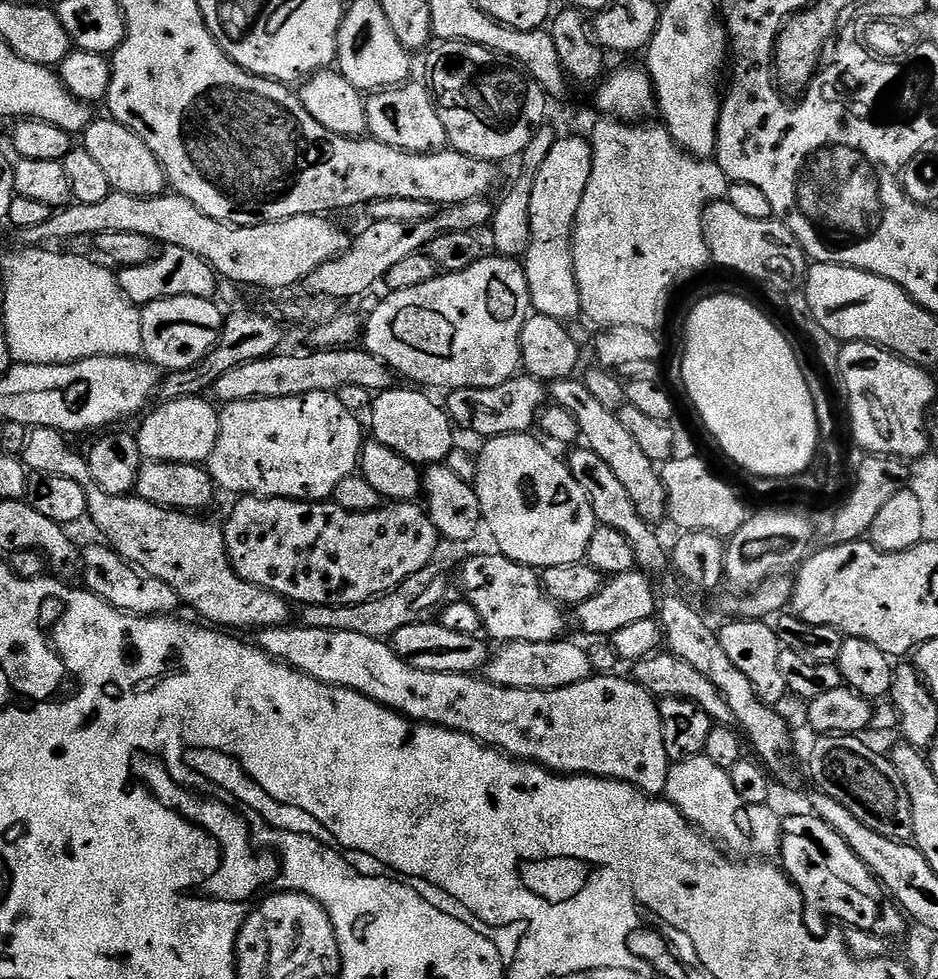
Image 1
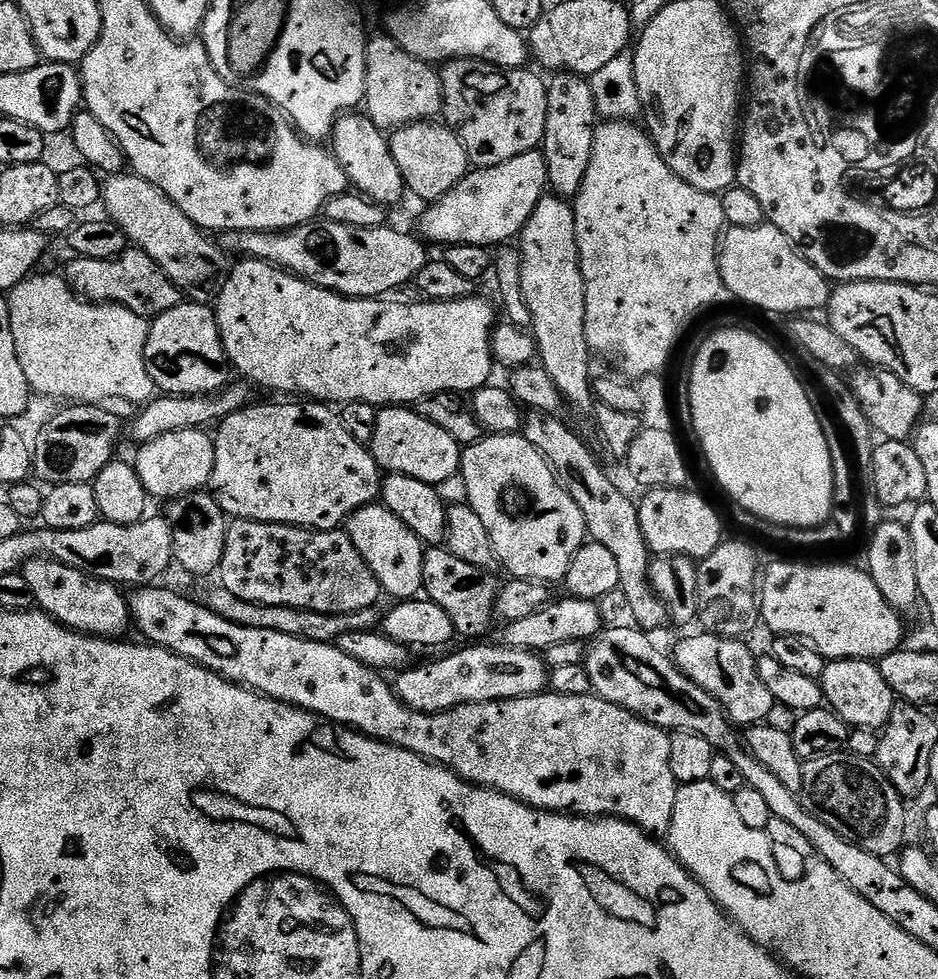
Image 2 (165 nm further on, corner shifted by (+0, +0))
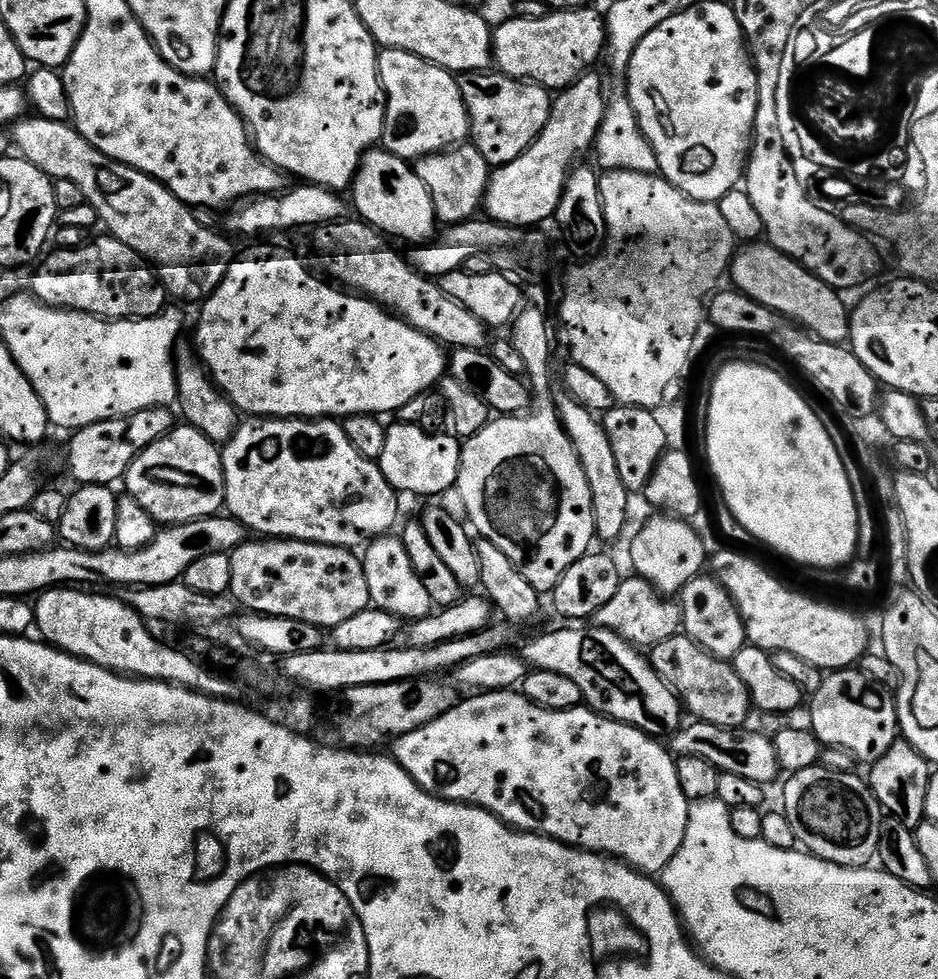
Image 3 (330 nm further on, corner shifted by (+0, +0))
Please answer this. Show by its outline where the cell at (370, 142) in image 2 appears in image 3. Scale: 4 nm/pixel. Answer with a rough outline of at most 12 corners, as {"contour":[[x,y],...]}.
{"contour":[[364,155],[350,195],[355,215],[419,246],[436,207],[409,161]]}

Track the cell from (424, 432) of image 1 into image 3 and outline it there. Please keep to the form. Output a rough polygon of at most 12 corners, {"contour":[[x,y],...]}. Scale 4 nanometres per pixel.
{"contour":[[387,425],[378,461],[397,493],[439,498],[456,487],[461,441]]}

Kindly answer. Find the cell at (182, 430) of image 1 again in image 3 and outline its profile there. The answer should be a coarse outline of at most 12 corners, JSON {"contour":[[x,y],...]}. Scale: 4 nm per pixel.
{"contour":[[176,426],[122,484],[157,525],[224,508],[221,449]]}

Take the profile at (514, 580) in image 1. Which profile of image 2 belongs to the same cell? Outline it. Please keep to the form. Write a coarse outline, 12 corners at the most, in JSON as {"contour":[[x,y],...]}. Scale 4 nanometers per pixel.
{"contour":[[444,546],[424,553],[424,586],[461,637],[494,621],[497,573]]}

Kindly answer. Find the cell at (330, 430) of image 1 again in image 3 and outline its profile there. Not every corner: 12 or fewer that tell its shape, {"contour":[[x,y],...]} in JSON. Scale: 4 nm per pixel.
{"contour":[[248,418],[223,445],[227,515],[356,550],[396,489],[335,419]]}

